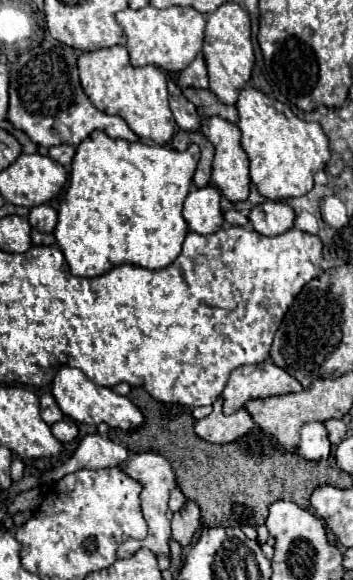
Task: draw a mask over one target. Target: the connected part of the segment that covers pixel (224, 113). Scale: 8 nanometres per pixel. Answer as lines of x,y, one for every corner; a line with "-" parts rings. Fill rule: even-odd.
184,89
184,97
192,101
202,117
218,115
222,119
228,119
230,123
238,121
238,111
234,105
224,105
218,101
218,97
210,89

